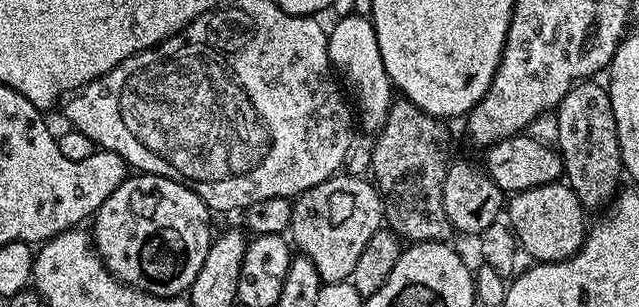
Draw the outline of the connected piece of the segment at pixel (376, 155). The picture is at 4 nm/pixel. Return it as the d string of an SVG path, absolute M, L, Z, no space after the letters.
M406 100L392 101L388 110L388 118L384 122L384 126L380 128L378 133L374 135L375 147L371 150L371 170L375 173L373 177L374 185L377 187L380 195L385 199L385 222L390 229L394 230L400 239L406 240L408 243L416 242L442 242L452 237L453 231L451 222L445 216L445 208L443 207L443 185L445 184L445 172L449 165L449 157L447 158L447 130L442 121L434 118L431 114L426 114L421 108L417 108L417 104Z

